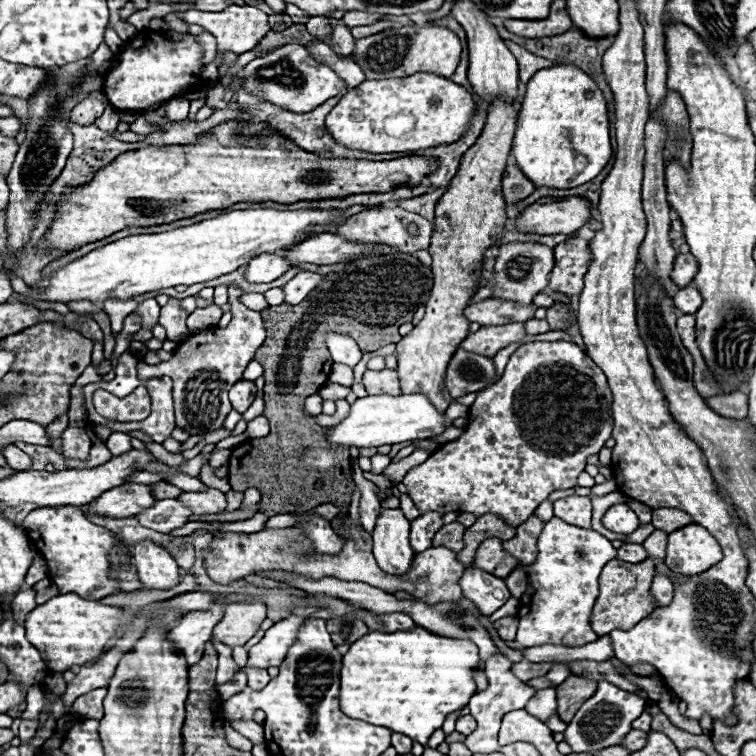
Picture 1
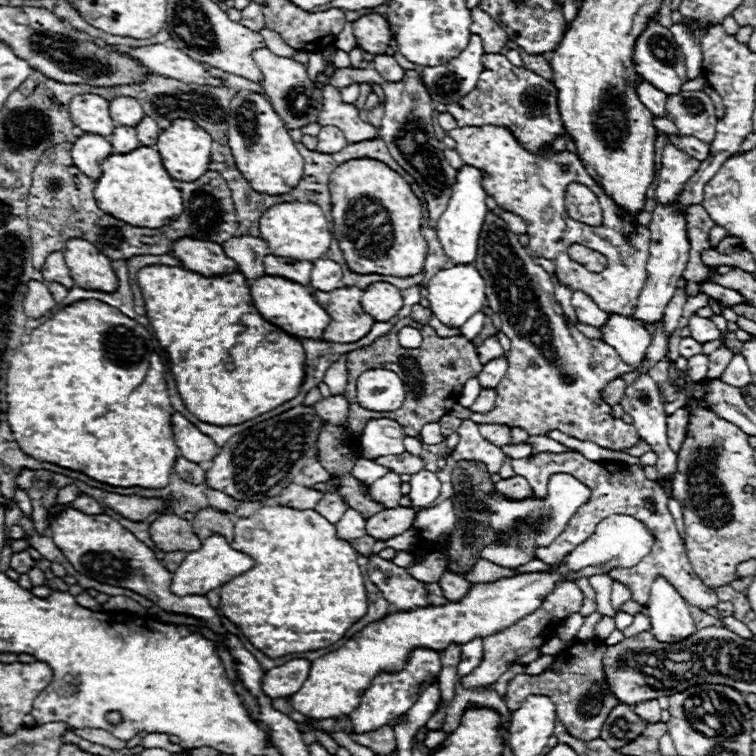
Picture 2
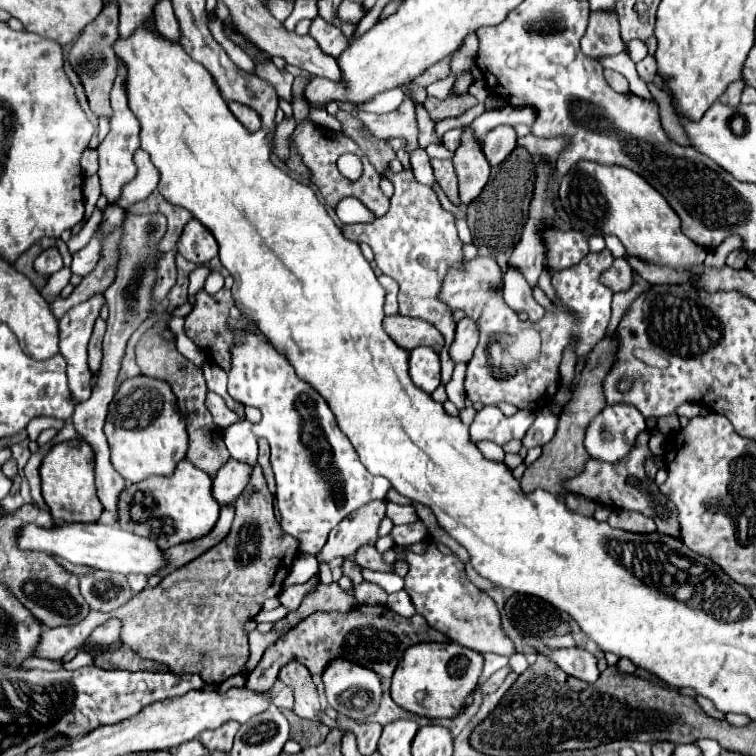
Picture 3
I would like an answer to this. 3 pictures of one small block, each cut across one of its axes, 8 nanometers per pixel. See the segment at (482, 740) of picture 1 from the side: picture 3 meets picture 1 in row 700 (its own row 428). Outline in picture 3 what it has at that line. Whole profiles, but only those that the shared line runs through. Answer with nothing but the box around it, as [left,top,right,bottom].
[470,406,536,446]

